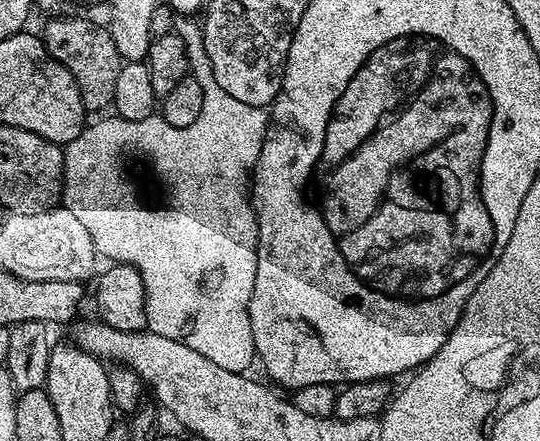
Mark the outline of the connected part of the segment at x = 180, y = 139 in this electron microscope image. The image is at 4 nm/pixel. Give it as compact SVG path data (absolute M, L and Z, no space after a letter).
M188 16L175 19L175 33L184 39L188 52L189 71L198 79L202 88L202 112L194 124L186 128L174 128L163 116L151 116L144 120L126 120L117 116L104 118L101 122L85 125L84 130L74 140L62 146L64 151L64 192L63 205L67 206L78 220L90 232L90 240L94 240L94 248L101 259L109 258L109 263L125 262L142 276L144 285L144 307L146 308L147 329L158 336L166 336L166 340L178 340L178 344L186 344L186 348L194 348L206 360L218 364L218 368L226 368L226 372L239 374L251 371L253 362L257 361L254 332L250 328L250 296L254 292L254 276L256 275L256 237L260 229L256 227L256 211L250 197L250 171L256 165L262 152L264 133L268 130L269 115L259 106L242 104L242 100L234 100L230 92L222 92L218 88L218 80L214 80L214 68L210 68L210 56L206 56L204 31L199 21Z

